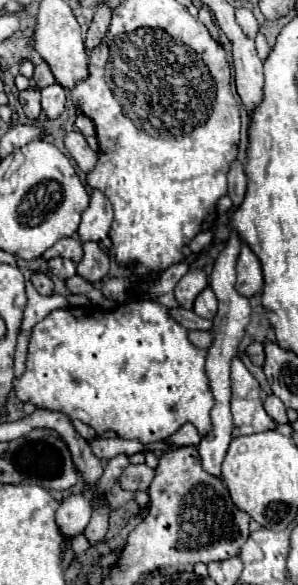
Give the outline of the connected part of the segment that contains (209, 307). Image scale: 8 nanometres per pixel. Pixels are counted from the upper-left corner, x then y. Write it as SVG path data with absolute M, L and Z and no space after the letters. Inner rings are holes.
M204 288L204 290L198 294L196 302L194 302L194 312L196 312L200 318L212 320L212 318L216 316L216 310L218 310L218 300L216 300L212 288Z

